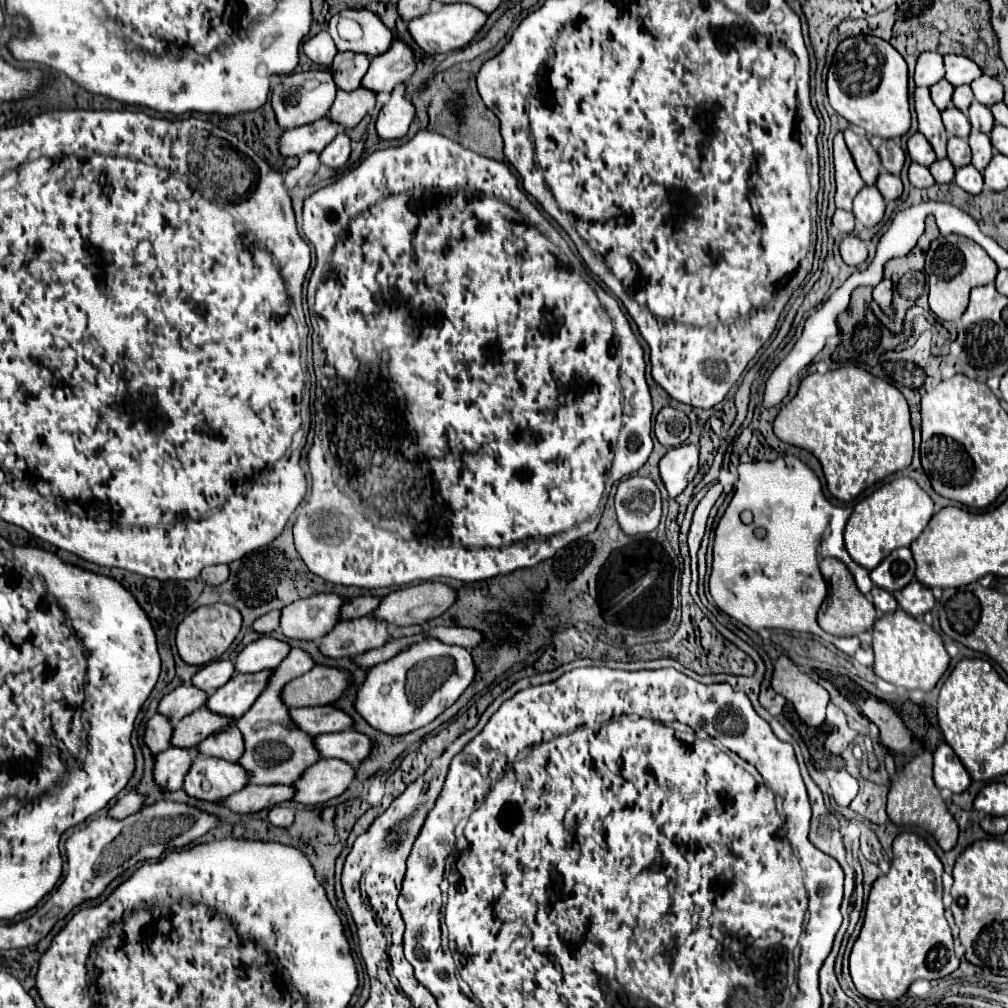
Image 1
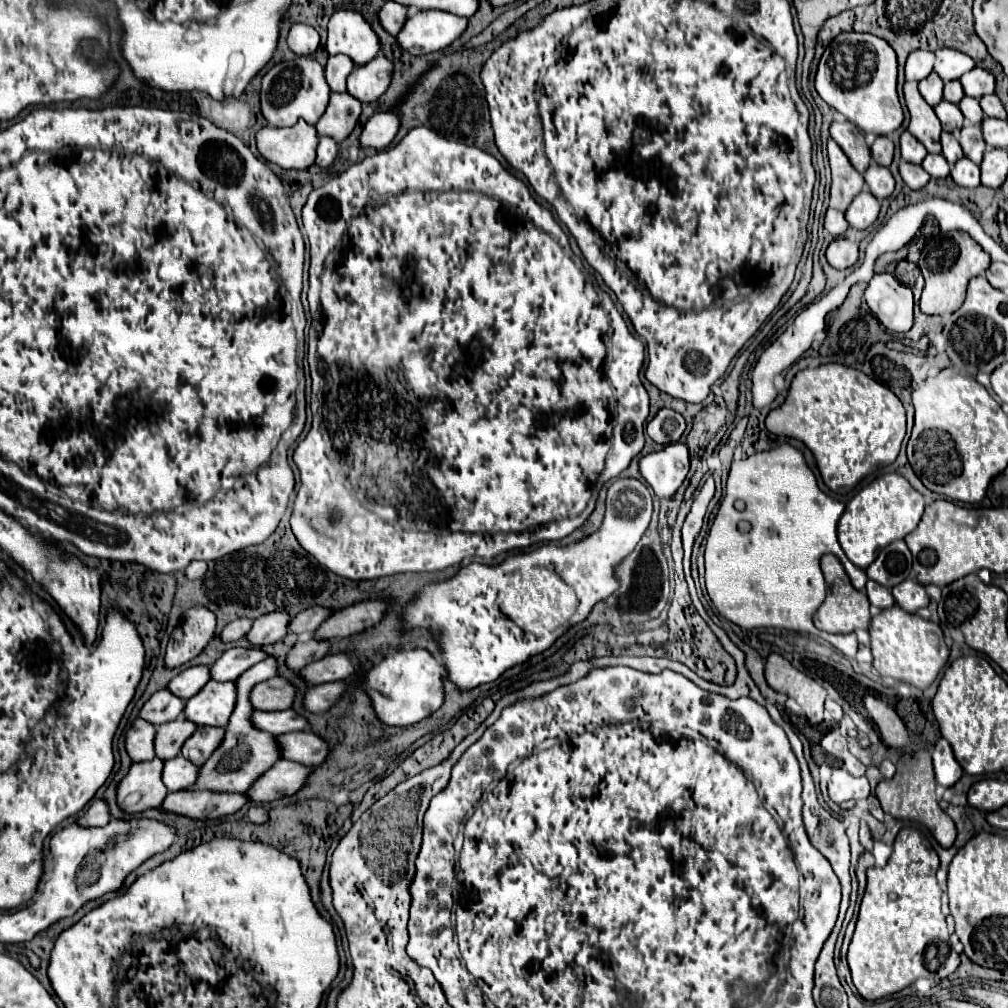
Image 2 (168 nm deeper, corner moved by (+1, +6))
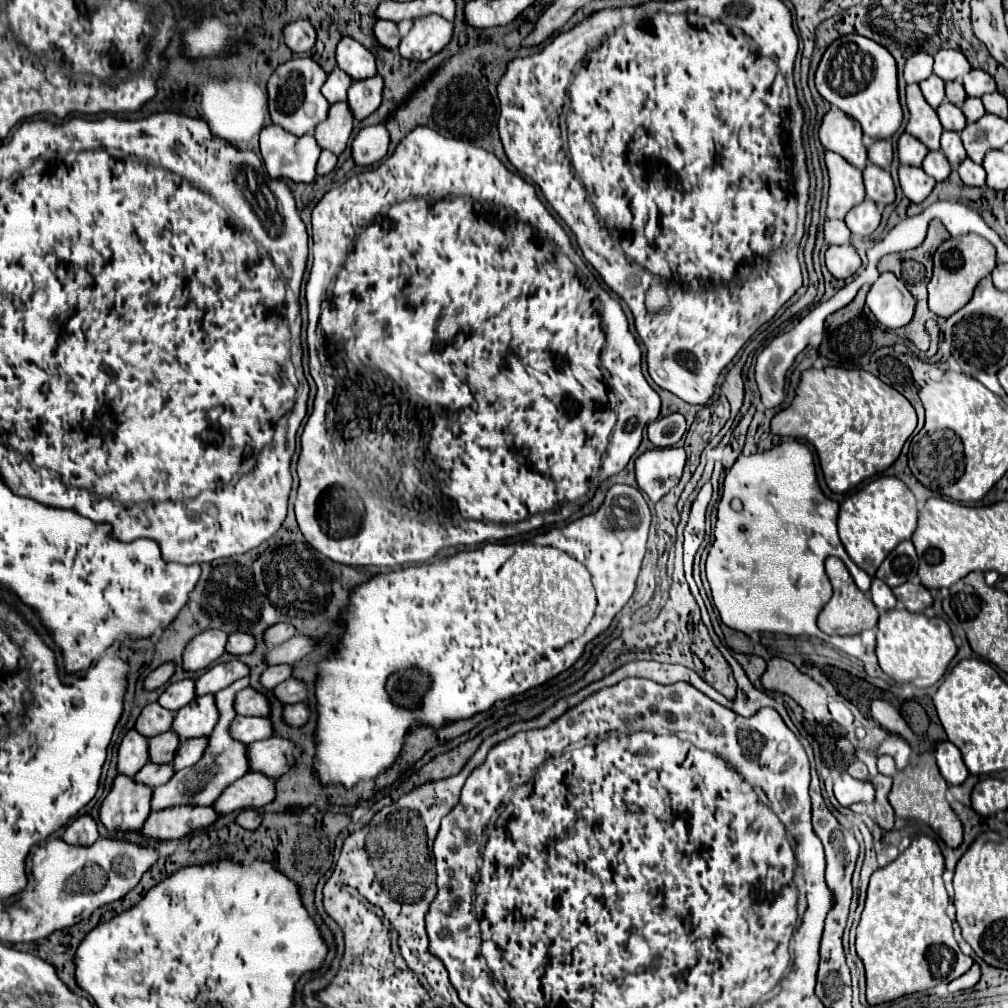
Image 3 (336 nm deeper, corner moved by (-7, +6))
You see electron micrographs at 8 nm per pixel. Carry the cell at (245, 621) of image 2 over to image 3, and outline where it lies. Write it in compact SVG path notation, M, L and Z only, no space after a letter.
M207 629L195 635L183 651L183 671L193 673L207 669L215 659L219 659L225 653L225 643L227 635L223 631Z

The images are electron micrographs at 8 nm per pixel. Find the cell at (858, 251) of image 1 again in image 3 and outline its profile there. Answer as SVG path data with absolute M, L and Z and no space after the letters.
M833 245L825 251L825 265L835 279L847 279L861 267L861 259L853 245Z

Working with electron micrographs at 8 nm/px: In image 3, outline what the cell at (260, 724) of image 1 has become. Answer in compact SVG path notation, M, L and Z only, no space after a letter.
M243 677L239 681L235 681L233 685L229 685L227 689L223 689L221 693L215 693L215 701L217 701L217 711L219 711L219 721L213 729L213 733L209 733L209 745L205 747L205 753L201 757L201 761L197 761L197 765L191 765L189 769L181 769L177 771L165 785L159 785L153 789L153 801L151 801L151 811L157 809L169 809L169 807L179 807L179 805L197 805L197 807L209 807L227 785L235 783L239 777L243 777L249 771L249 763L247 763L247 755L245 755L245 745L241 745L239 741L233 741L229 737L229 723L235 719L235 709L233 709L233 699L235 695L245 689L249 685L249 679Z

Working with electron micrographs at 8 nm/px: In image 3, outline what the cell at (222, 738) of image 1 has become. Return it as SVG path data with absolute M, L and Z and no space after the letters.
M205 737L189 739L189 741L181 741L179 747L177 747L177 753L175 753L173 761L171 761L173 769L179 771L179 769L185 769L185 767L195 765L195 763L203 757L205 747L207 747L207 739L205 739Z

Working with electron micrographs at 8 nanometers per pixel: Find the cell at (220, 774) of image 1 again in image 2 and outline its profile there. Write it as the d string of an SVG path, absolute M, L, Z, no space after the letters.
M177 755L169 761L165 761L163 781L169 791L183 791L197 783L197 773L199 773L197 765L189 763L189 759Z

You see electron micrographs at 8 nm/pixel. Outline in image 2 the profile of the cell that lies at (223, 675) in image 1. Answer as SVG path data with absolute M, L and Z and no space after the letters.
M197 665L197 667L189 667L185 671L181 671L171 683L169 689L171 693L175 693L181 699L189 699L195 693L201 691L201 687L209 681L209 665Z

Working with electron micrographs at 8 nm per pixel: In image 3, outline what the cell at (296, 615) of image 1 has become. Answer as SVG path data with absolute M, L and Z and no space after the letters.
M233 633L233 635L229 635L229 641L225 645L225 651L231 653L231 655L245 655L245 653L251 653L253 647L255 647L253 635Z

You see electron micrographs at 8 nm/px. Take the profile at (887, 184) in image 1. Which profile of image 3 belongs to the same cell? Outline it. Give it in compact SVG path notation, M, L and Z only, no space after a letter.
M867 165L863 171L863 185L865 185L865 197L875 201L879 207L885 207L895 201L895 185L885 169L877 169L877 165Z

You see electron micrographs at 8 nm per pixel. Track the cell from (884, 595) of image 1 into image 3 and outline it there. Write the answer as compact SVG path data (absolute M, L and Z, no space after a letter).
M873 579L871 585L871 599L879 609L893 609L897 605L897 599L889 585L885 585L881 579Z

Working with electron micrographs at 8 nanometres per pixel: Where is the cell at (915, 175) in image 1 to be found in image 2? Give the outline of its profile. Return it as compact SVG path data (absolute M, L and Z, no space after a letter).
M901 161L899 163L899 171L901 171L903 181L911 189L921 189L931 179L929 173L925 173L925 169L921 165L915 165L915 163L909 163L909 161Z

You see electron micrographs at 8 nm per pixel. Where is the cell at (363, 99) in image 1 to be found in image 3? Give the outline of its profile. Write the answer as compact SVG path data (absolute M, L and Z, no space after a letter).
M335 103L331 105L327 119L315 127L313 137L321 149L341 155L347 147L351 131L353 131L353 115L349 111L349 105Z

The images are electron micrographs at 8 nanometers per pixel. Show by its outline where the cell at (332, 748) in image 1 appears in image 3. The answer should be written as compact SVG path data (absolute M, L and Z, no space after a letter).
M269 737L247 745L249 749L249 771L265 773L265 777L277 779L295 763L295 745L281 737Z

